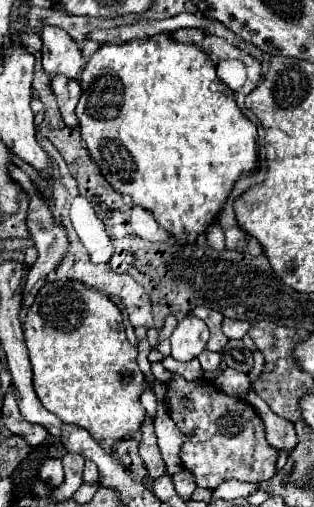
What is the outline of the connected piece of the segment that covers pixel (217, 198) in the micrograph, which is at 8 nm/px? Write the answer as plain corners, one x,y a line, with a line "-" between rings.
158,34
158,36
152,36
148,40
134,40
134,42
126,42
126,44
102,44
102,48
98,52
94,52
94,56
88,60
86,68
82,70
82,96
80,96
80,102
76,106
76,114
80,120
80,132
82,132
82,138
88,146
88,152
94,158
94,162
98,164
98,168
100,168
102,176
108,180
108,184
116,192
130,196
134,206
140,206
140,208
152,212
158,226
164,228
170,236
174,236
180,244
192,244
198,240
200,234
206,234
206,230
218,220
218,216
220,216
234,184
238,182
238,178
244,172
256,170
256,154
258,154
258,150
256,150
256,140
258,140
256,126
236,106
234,92
228,90
222,84
222,80
216,76
214,60
206,52
202,52
198,46
176,44
176,40
170,38
170,34

